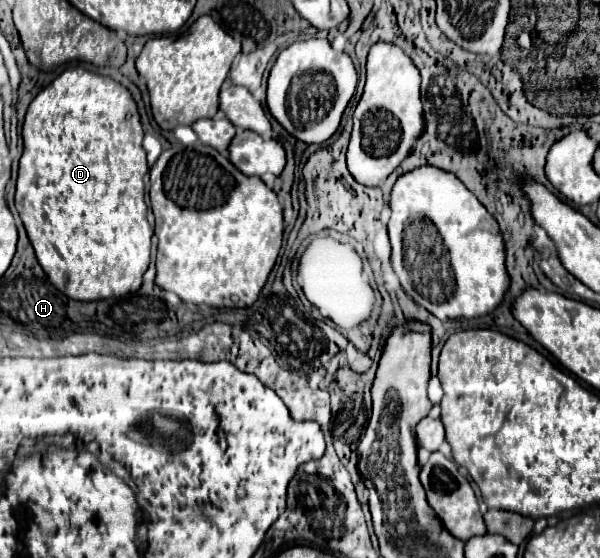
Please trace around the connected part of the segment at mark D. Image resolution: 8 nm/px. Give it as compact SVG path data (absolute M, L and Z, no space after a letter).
M78 67L68 69L60 77L56 77L52 81L52 87L44 87L28 107L26 121L22 127L24 153L20 157L20 167L18 167L16 209L26 227L30 243L36 251L38 263L42 265L44 273L48 275L48 281L70 299L100 301L100 299L110 299L110 297L124 297L128 293L136 293L142 287L142 275L146 273L146 269L150 265L150 245L152 245L152 235L154 235L150 223L146 221L148 207L144 203L144 175L148 173L148 165L146 165L146 151L142 147L142 135L144 135L144 131L140 125L138 107L130 95L130 91L110 77L94 75L94 73L90 73L86 69L78 69Z

